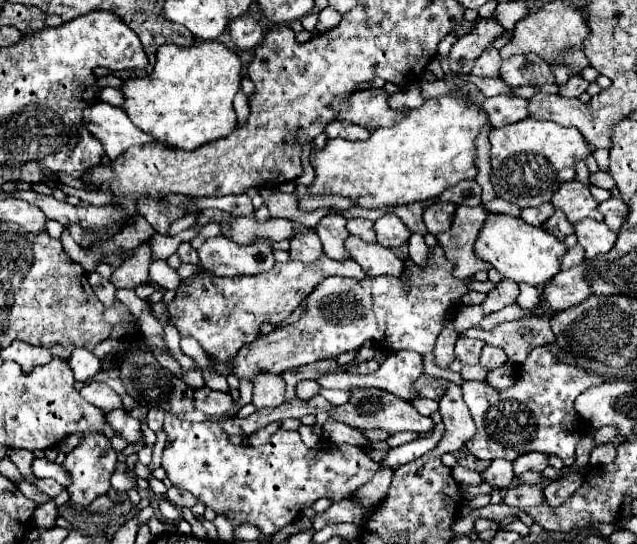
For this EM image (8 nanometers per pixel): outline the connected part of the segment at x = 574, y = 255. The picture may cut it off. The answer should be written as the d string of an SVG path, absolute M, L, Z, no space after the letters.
M580 246L570 248L562 258L560 258L560 270L568 270L572 266L578 266L584 262L584 250L580 250Z

